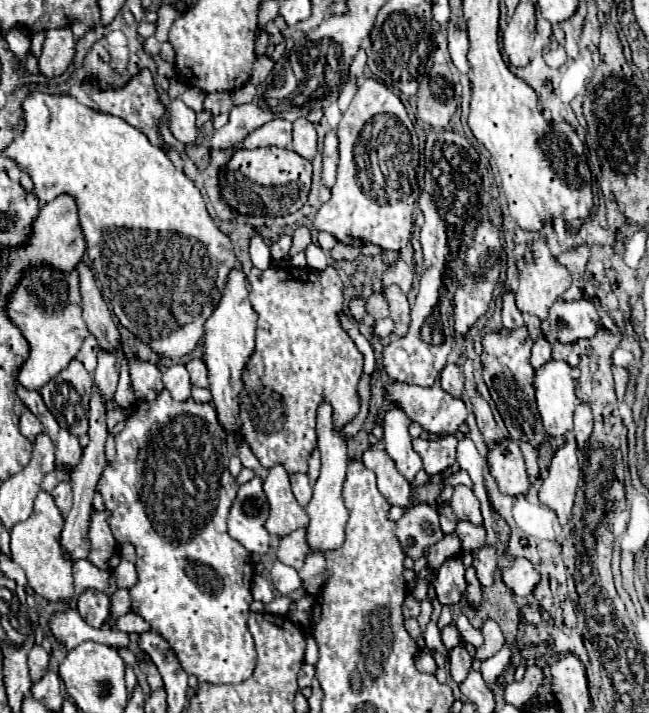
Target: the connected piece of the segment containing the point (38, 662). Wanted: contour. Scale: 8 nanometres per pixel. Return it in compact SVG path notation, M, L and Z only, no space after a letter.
M35 644L29 652L29 670L31 670L31 680L39 680L39 676L43 676L43 672L47 672L47 662L49 662L49 654L43 650L43 646Z

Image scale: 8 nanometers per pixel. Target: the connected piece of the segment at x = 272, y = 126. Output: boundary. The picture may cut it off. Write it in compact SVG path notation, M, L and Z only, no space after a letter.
M271 120L261 128L253 130L241 144L241 148L261 148L261 146L291 148L291 122Z

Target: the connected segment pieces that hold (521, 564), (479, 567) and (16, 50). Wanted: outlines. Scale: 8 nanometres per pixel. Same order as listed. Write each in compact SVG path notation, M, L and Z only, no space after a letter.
M515 558L509 566L497 568L497 574L505 582L505 586L515 592L515 596L531 594L535 584L539 582L539 574L533 570L531 562L525 558Z
M483 546L479 550L463 550L461 554L469 554L473 558L471 566L477 572L477 578L481 582L481 586L491 586L495 576L495 568L497 568L497 554L493 548Z
M11 30L5 34L5 40L9 44L9 50L15 54L17 64L23 64L29 54L29 46L31 46L29 36L23 30Z

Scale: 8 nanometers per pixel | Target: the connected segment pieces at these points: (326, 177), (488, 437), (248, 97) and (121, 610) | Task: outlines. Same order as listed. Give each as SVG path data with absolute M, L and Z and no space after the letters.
M335 130L327 132L323 140L323 184L331 188L335 184L335 170L339 162L339 148L337 148L337 134Z
M479 392L471 398L471 406L473 406L473 414L477 418L477 426L479 426L481 434L483 434L483 438L487 442L495 442L497 440L495 420L493 420L493 414L491 414L489 404L483 400L483 396Z
M247 82L243 88L239 88L239 90L235 90L233 94L231 94L231 100L233 100L233 106L241 106L241 104L247 104L247 102L251 102L253 100L253 96L255 96L255 84L251 84L251 82Z
M119 588L113 596L111 596L111 616L121 616L127 614L131 610L131 602L129 602L129 592L125 588Z

